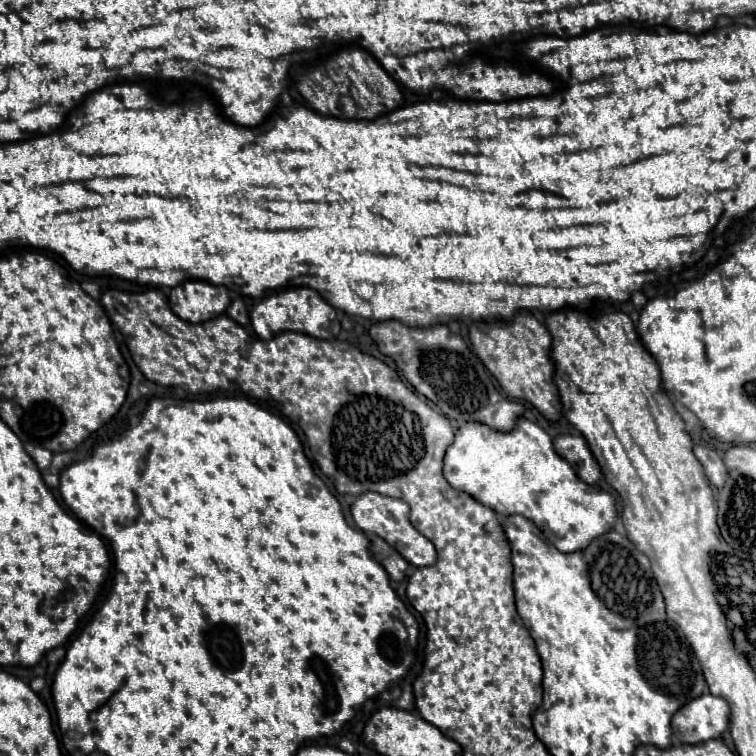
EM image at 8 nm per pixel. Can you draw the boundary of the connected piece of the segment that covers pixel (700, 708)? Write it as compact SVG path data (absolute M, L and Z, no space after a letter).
M709 692L693 698L681 706L673 718L671 728L679 742L699 744L711 738L719 738L729 726L729 704Z

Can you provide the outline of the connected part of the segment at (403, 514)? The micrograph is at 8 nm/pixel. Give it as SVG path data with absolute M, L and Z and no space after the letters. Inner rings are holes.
M365 492L361 496L357 496L357 500L351 506L351 514L353 520L357 524L359 530L367 532L367 534L377 534L381 536L389 546L393 546L409 564L423 568L423 566L431 566L437 560L437 552L435 546L423 536L419 534L411 522L409 522L409 506L403 500L395 500L377 492Z

